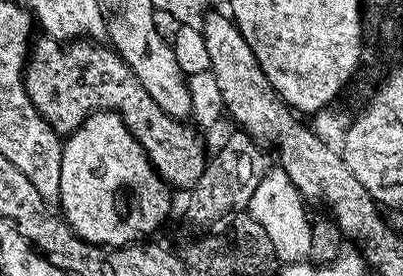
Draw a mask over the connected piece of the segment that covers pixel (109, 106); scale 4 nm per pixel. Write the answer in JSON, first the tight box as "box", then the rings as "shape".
{"box":[24,35,208,191],"shape":[[[49,35],[39,38],[33,42],[24,70],[26,94],[39,115],[59,135],[76,131],[76,127],[80,127],[80,123],[95,111],[118,113],[167,185],[183,191],[194,188],[206,170],[208,149],[206,153],[206,145],[193,129],[193,124],[160,111],[156,99],[144,91],[140,79],[136,79],[113,48],[102,46],[94,39],[63,43]]]}

